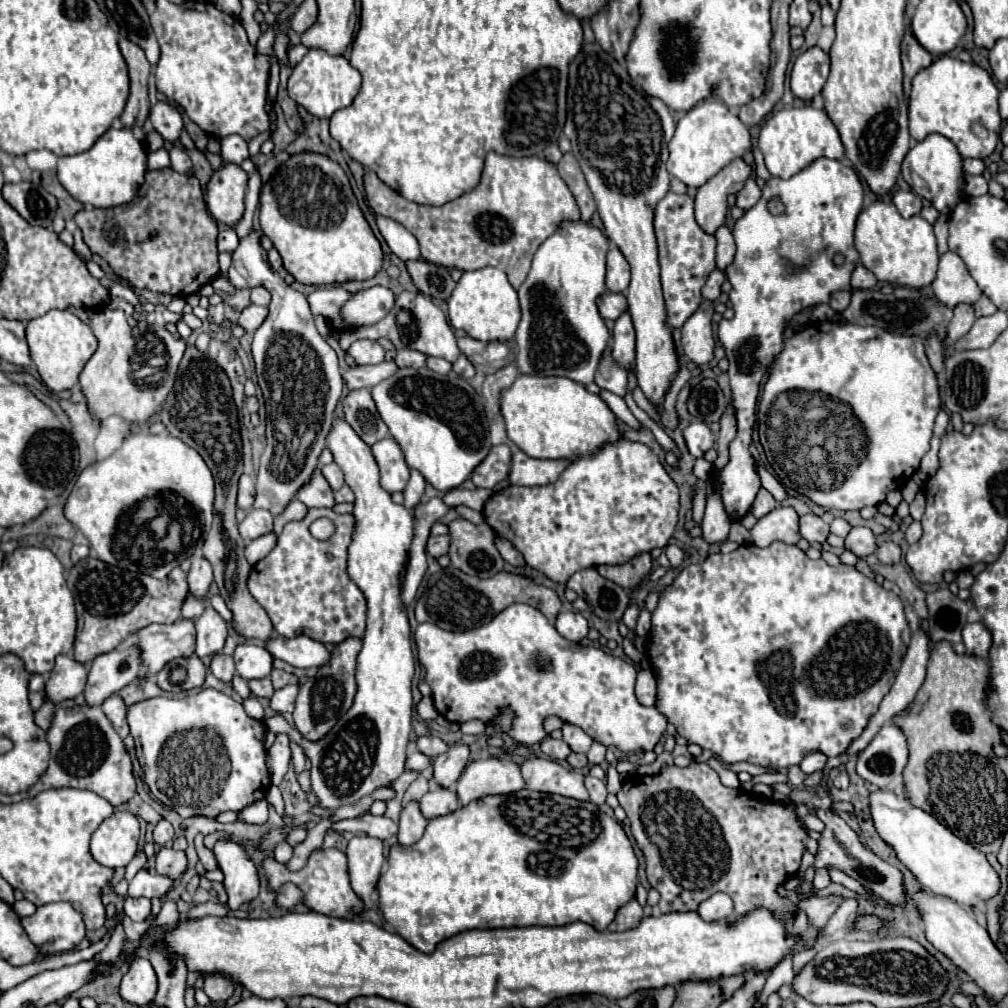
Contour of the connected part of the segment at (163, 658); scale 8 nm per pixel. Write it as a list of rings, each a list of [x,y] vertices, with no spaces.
[[[178,619],[172,625],[152,623],[134,633],[140,649],[142,665],[148,669],[144,677],[156,675],[168,661],[176,657],[190,657],[194,653],[196,631],[194,621]]]

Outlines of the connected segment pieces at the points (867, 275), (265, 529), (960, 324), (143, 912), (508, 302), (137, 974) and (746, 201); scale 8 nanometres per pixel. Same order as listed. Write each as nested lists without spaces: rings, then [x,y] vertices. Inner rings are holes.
[[[856,265],[854,273],[852,273],[852,289],[872,289],[876,287],[876,277],[862,265]]]
[[[250,509],[238,529],[244,541],[252,541],[274,529],[274,517],[268,509]]]
[[[958,303],[958,305],[954,307],[954,317],[952,317],[950,327],[948,327],[948,339],[950,339],[950,341],[956,341],[956,339],[964,337],[964,335],[970,331],[974,319],[976,319],[976,315],[974,315],[972,305],[968,305],[968,303]]]
[[[128,897],[124,901],[124,913],[132,919],[132,921],[144,921],[150,917],[150,899],[140,897],[140,899],[132,899]]]
[[[484,267],[478,271],[464,271],[454,293],[448,299],[448,317],[454,329],[464,329],[470,337],[492,343],[514,339],[516,327],[520,323],[520,301],[518,293],[510,285],[506,273],[494,267]]]
[[[136,957],[120,983],[120,997],[136,1007],[148,1005],[156,995],[156,973],[146,957]]]
[[[750,177],[750,179],[746,181],[746,185],[744,185],[744,189],[736,195],[736,205],[738,205],[740,209],[748,211],[750,207],[754,207],[754,205],[756,205],[756,201],[758,201],[758,197],[760,197],[760,195],[762,195],[760,187],[756,185],[754,177]]]

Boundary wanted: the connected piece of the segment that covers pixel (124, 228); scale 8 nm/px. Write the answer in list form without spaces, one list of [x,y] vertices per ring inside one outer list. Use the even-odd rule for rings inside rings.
[[[172,169],[148,171],[144,185],[138,189],[136,199],[132,199],[130,203],[112,209],[84,209],[76,213],[74,221],[82,229],[84,243],[90,247],[90,251],[100,255],[116,275],[126,277],[138,289],[186,297],[190,293],[200,291],[200,287],[212,283],[212,279],[220,271],[216,251],[218,227],[214,217],[210,217],[206,209],[200,183],[194,177],[188,179],[186,175],[178,175]]]

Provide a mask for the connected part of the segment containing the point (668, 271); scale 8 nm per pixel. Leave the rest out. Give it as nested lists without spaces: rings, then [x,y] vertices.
[[[668,195],[658,201],[654,229],[660,249],[660,267],[662,267],[662,291],[668,311],[668,325],[680,327],[702,303],[702,285],[706,277],[716,269],[716,237],[706,233],[694,217],[694,199],[690,195]]]

